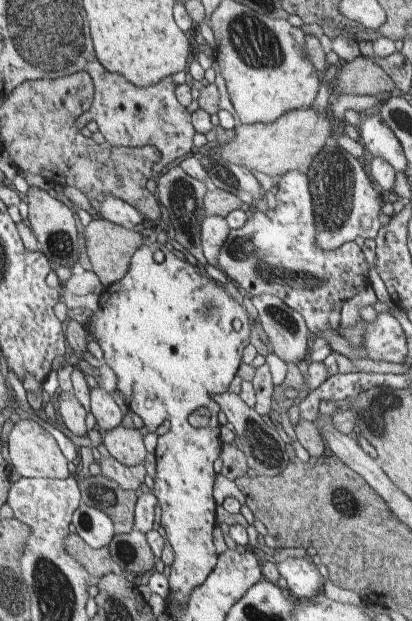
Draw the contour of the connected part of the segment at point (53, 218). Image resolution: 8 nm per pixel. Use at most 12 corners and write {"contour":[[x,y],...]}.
{"contour":[[29,187],[30,228],[52,268],[78,269],[85,243],[72,210]]}

